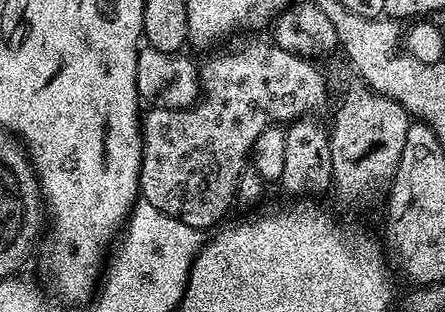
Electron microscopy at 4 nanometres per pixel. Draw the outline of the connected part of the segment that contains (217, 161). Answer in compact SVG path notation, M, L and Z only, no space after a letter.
M252 36L254 38L250 40L246 40L243 42L242 47L239 48L239 50L226 50L223 52L223 54L214 54L211 56L210 59L207 60L206 63L201 63L201 65L198 66L198 81L200 83L200 90L201 90L201 97L199 97L198 101L194 103L194 105L189 106L188 108L184 108L183 110L164 110L161 108L150 108L147 109L147 114L145 111L144 117L141 119L142 123L142 163L140 164L140 172L138 173L138 189L140 191L141 197L147 202L148 204L152 204L152 208L160 208L160 212L164 212L168 216L172 216L176 220L180 220L184 224L188 224L192 228L196 228L200 232L206 232L206 229L209 228L209 226L217 227L219 223L223 221L221 220L222 217L225 216L226 213L230 210L230 205L235 205L236 202L236 195L238 193L238 182L239 177L243 173L243 171L246 169L248 164L249 156L251 155L251 152L253 151L254 144L256 140L259 138L260 132L264 132L269 125L285 125L289 124L293 121L297 121L300 118L305 117L308 113L311 113L312 109L315 107L322 107L328 100L328 88L326 86L326 80L322 76L321 72L315 67L317 66L313 61L310 61L309 59L302 58L298 54L290 53L287 49L282 49L278 45L274 44L273 41L270 41L269 39L262 39L258 37L262 36Z

